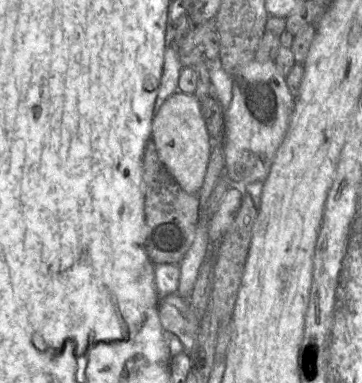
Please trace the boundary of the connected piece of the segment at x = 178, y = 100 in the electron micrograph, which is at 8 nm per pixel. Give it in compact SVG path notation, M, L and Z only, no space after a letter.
M179 90L170 95L155 112L151 138L160 161L178 185L189 194L198 194L206 175L211 147L201 105L195 95Z

